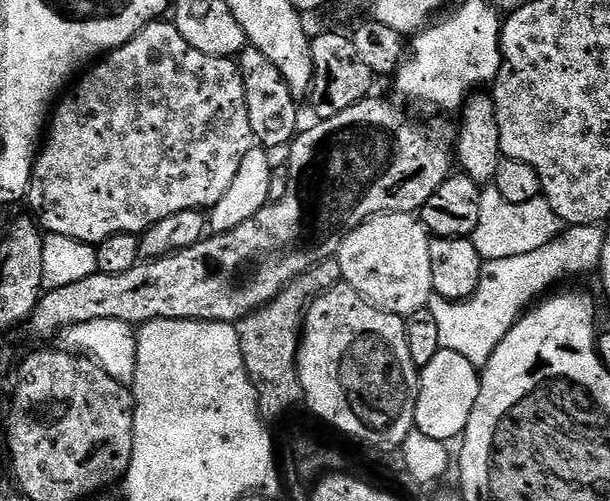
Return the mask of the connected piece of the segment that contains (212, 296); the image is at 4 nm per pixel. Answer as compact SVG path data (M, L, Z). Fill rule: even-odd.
M367 96L361 98L359 102L352 104L352 108L344 108L344 112L340 112L340 116L332 116L331 118L315 121L313 123L315 126L310 126L307 130L305 127L295 137L288 147L288 153L290 153L290 160L288 160L290 179L288 180L288 190L283 199L267 204L263 210L256 212L256 216L252 216L247 222L240 224L240 228L232 228L223 234L211 233L203 238L202 241L192 244L192 248L184 248L180 252L169 254L164 258L139 261L138 265L128 268L128 272L120 272L119 274L96 273L84 280L76 280L76 284L67 284L65 288L46 290L42 297L38 299L34 311L30 313L28 327L30 326L31 332L39 334L42 338L50 338L53 334L55 337L61 335L62 331L67 330L70 326L84 324L88 320L120 320L121 322L129 322L131 324L141 324L143 322L150 322L154 318L187 318L193 322L229 322L237 324L243 318L247 318L252 311L259 310L262 306L267 306L286 285L292 280L296 280L296 276L300 276L305 270L320 264L326 258L335 257L340 244L344 244L346 237L360 223L370 221L377 214L417 215L421 211L422 206L428 204L432 192L436 192L436 188L440 188L440 184L444 184L444 180L450 177L452 173L452 167L456 162L455 127L453 125L450 127L442 118L434 118L431 122L422 122L417 126L400 107L393 106L392 103L385 102L382 98L374 97Z

